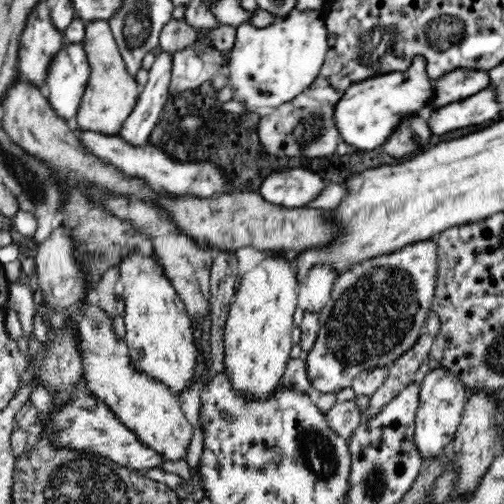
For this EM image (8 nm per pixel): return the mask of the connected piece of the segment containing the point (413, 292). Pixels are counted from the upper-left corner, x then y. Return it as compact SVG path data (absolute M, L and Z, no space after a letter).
M435 239L420 240L414 244L408 244L405 248L388 253L387 255L378 255L368 260L363 260L359 263L354 263L347 272L339 275L334 282L330 300L325 304L319 312L319 329L317 332L314 344L309 348L307 355L304 357L306 370L308 370L308 381L310 384L321 392L322 394L336 394L344 388L352 386L353 381L364 371L382 367L390 366L391 363L398 358L403 352L406 352L424 331L424 320L426 320L426 313L431 310L431 300L434 296L435 282L438 276L438 244Z

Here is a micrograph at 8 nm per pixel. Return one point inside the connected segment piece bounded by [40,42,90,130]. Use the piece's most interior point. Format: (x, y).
(67, 80)

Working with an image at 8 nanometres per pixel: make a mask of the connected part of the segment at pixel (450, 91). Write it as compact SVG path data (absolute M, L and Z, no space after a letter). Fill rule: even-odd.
M458 69L438 78L433 109L445 108L454 102L475 96L490 86L490 71L476 69Z

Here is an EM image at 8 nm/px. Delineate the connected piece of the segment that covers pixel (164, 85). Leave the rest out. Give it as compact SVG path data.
M158 49L149 70L149 79L141 88L133 114L126 120L118 136L122 136L135 146L146 146L149 143L152 130L159 125L168 98L172 66L174 66L174 53Z

